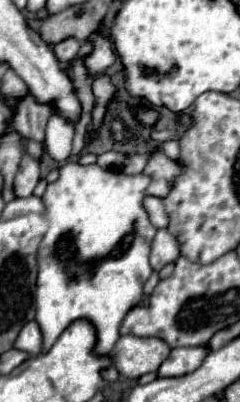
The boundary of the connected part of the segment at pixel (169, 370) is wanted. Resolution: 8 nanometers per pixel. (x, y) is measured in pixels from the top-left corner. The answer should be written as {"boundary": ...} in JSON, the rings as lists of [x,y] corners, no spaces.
{"boundary":[[[207,345],[203,347],[175,347],[171,355],[161,363],[159,377],[181,377],[195,371],[207,357]]]}

